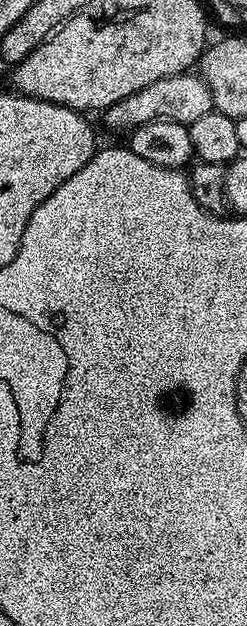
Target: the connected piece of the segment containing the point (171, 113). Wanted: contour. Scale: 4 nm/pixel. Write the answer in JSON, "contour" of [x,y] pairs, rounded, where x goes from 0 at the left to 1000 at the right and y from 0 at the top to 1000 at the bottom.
{"contour":[[[749,117],[656,123],[656,129],[623,129],[623,136],[591,136],[591,142],[559,142],[559,149],[526,149],[526,155],[478,161],[417,179],[413,190],[437,195],[445,208],[526,212],[559,200],[628,190],[684,190],[757,200],[802,193],[802,187],[834,187],[834,181],[858,176],[866,176],[858,150],[834,129],[814,126],[806,118]]]}

